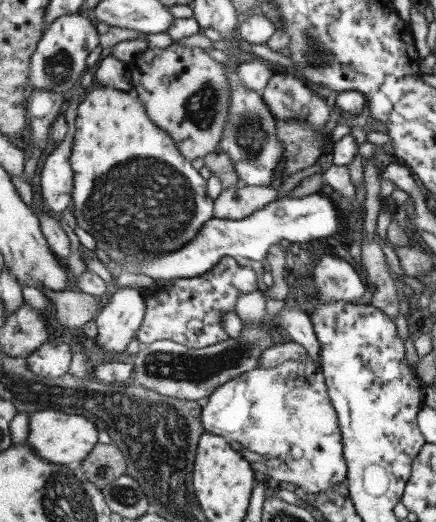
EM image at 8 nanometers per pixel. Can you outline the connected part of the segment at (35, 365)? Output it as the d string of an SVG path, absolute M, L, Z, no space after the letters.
M60 337L42 344L34 355L27 357L27 365L43 378L58 378L66 375L72 365L72 349Z

